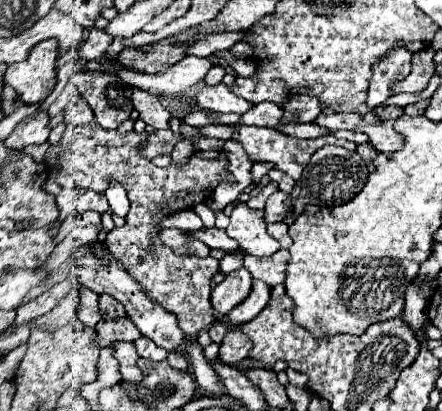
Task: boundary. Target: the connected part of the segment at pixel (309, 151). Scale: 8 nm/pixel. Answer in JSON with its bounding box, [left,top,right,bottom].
[233,126,355,180]

